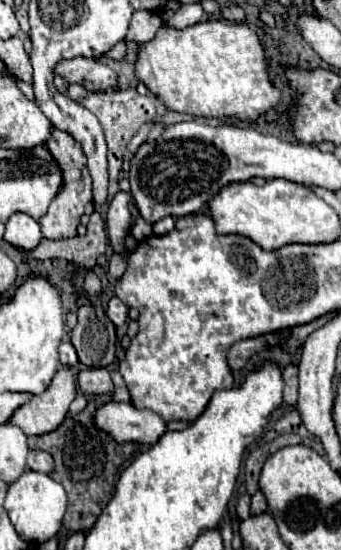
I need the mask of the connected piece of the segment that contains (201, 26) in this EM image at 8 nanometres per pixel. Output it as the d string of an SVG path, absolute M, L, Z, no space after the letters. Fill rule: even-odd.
M205 20L183 30L163 24L153 40L139 46L135 60L135 76L147 86L151 94L163 100L169 110L193 114L199 118L235 116L241 120L255 120L279 102L279 90L269 82L261 40L247 24L227 20Z

